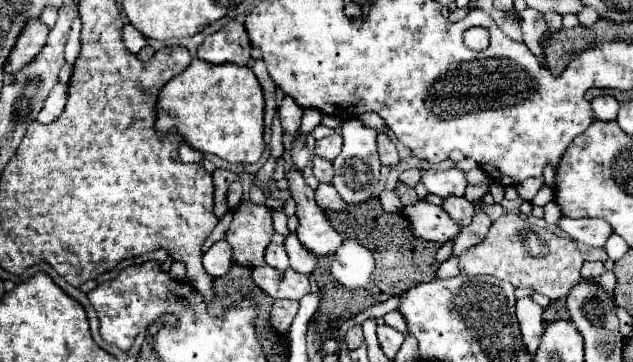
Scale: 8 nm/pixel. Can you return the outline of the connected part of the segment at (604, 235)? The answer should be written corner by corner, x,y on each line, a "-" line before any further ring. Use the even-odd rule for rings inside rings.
562,216
560,224
558,224
572,240
594,246
594,248
602,248
606,244
606,240
610,238
610,234
614,232
608,222
604,220
570,220
566,216

